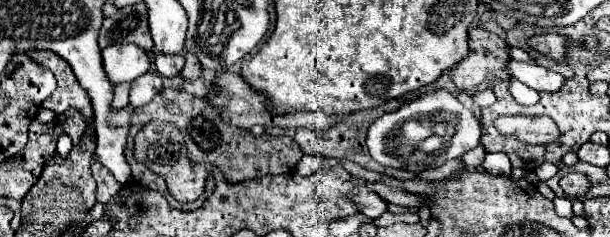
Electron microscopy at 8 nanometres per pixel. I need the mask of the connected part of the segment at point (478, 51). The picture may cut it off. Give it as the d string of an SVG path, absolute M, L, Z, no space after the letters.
M480 27L470 31L470 53L456 67L450 69L454 85L462 93L474 93L488 87L492 77L508 79L506 65L510 61L510 47L496 33Z

